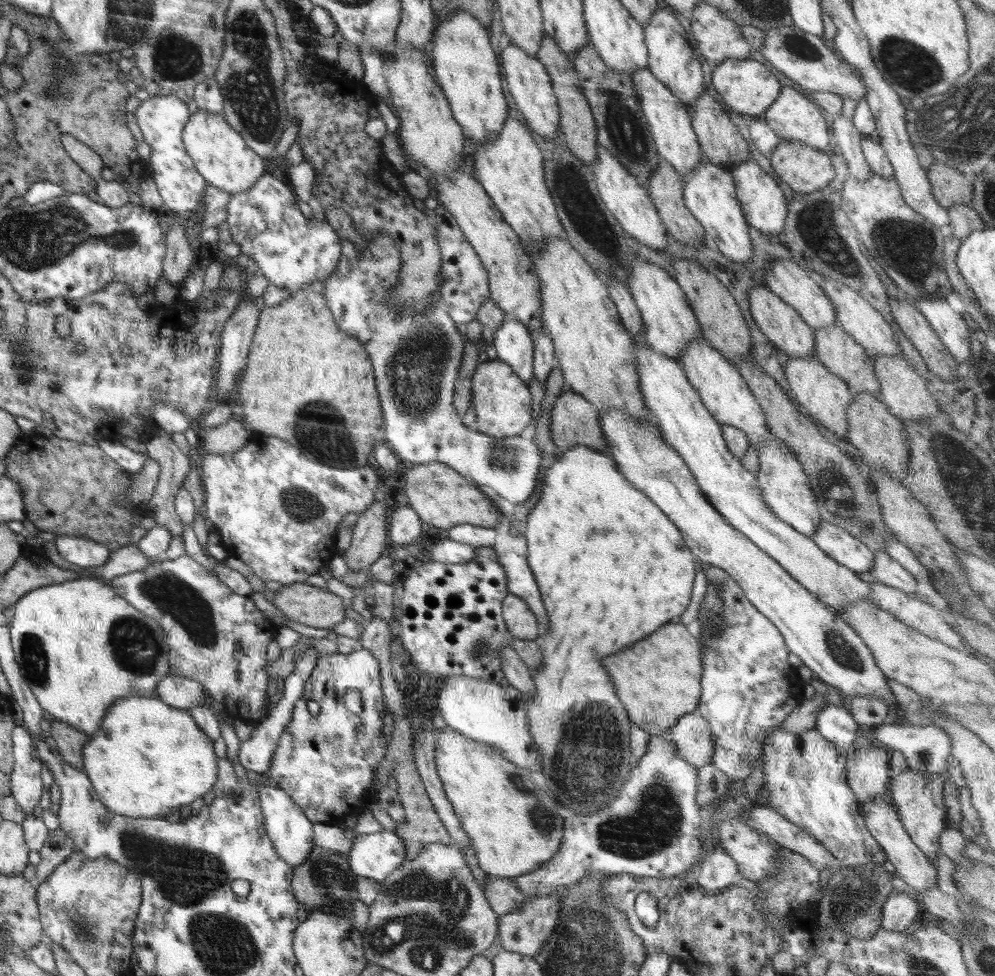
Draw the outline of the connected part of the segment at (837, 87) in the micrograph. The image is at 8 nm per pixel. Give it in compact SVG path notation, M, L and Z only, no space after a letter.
M781 26L763 31L765 39L758 49L760 54L774 64L774 68L782 75L790 78L807 91L832 92L842 98L849 98L856 102L866 100L868 89L862 81L862 76L855 68L843 60L838 53L833 53L827 43L819 36L804 32L796 26Z

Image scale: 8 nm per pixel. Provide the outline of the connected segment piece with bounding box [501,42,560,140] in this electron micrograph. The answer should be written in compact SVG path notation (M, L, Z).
M513 42L502 51L502 76L505 78L505 91L514 98L516 109L524 115L526 126L531 128L536 135L546 140L552 139L559 131L560 114L556 95L553 92L550 76L542 61L530 56Z

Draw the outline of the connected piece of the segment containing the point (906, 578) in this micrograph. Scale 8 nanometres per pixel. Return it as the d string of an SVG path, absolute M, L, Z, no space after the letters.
M882 551L873 553L874 565L872 565L871 574L879 583L894 589L904 590L907 593L917 594L917 580L906 571L902 564Z

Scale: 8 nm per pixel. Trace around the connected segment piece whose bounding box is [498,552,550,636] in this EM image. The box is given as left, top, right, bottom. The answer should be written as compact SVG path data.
M498 552L498 564L508 576L508 593L520 597L533 612L539 625L539 635L548 632L548 615L546 615L544 600L538 589L534 575L526 563L524 556L516 552Z

